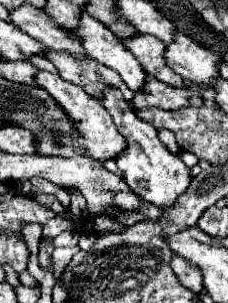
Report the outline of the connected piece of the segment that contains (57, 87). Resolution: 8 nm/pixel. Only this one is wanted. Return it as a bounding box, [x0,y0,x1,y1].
[35,70,125,162]

